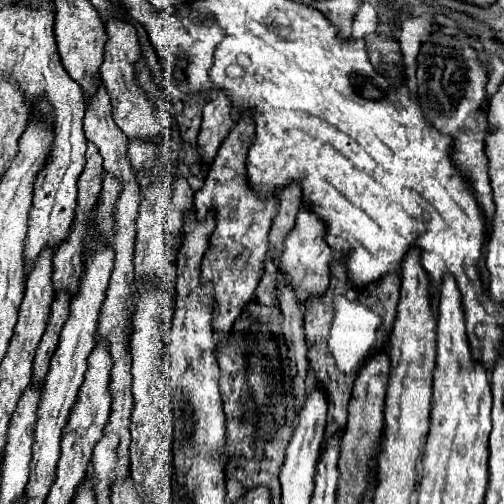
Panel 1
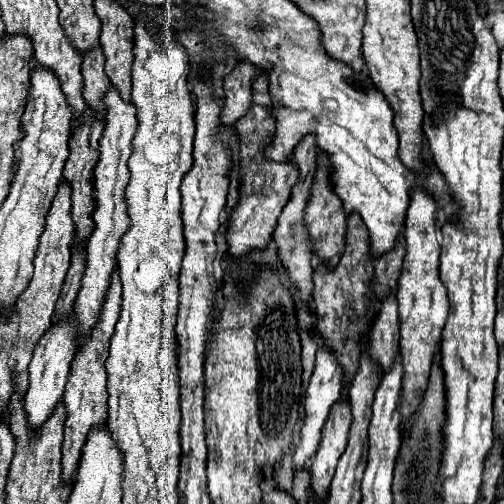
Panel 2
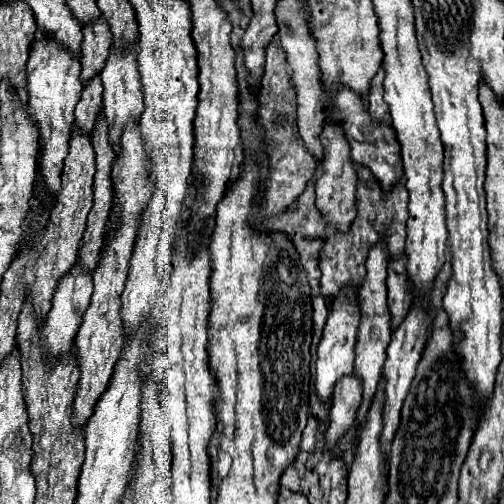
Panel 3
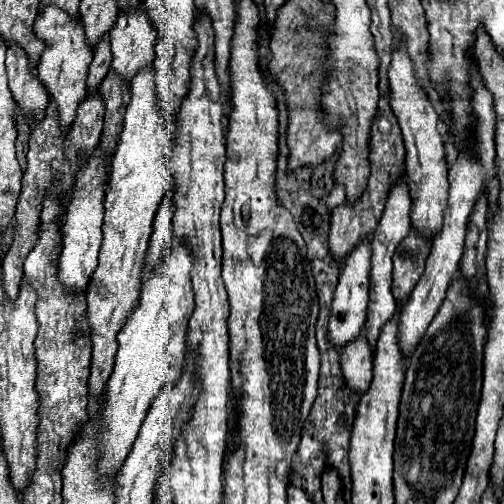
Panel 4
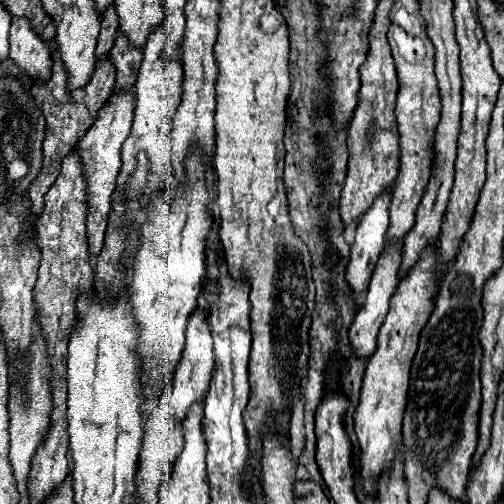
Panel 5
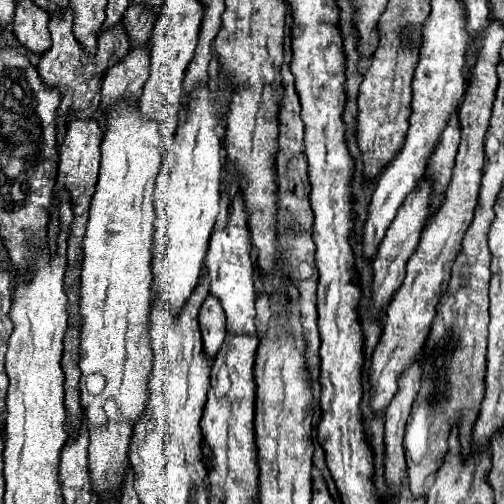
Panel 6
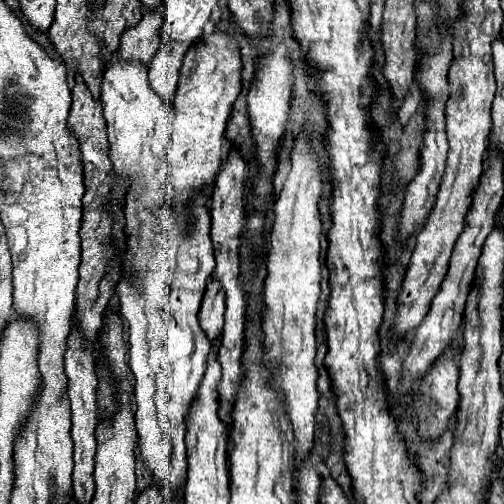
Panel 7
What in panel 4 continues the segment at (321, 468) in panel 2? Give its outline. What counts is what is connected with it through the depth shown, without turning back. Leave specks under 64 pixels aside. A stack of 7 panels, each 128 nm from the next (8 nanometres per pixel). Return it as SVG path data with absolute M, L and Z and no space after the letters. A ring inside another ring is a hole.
M362 326L358 338L344 346L342 358L340 358L346 384L352 390L368 388L368 384L372 380L372 360L374 360L374 352L372 352L372 346L368 344L366 328Z

